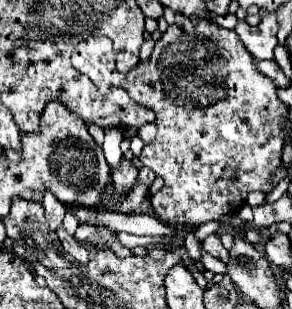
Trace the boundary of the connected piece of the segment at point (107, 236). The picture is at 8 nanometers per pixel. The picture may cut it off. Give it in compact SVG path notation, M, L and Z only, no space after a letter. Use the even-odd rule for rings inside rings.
M78 225L75 232L77 239L82 239L82 243L88 243L88 245L98 245L98 247L106 247L106 249L112 249L118 257L130 257L134 255L132 249L128 247L122 247L116 239L116 231L112 231L110 227L104 227L104 225Z

